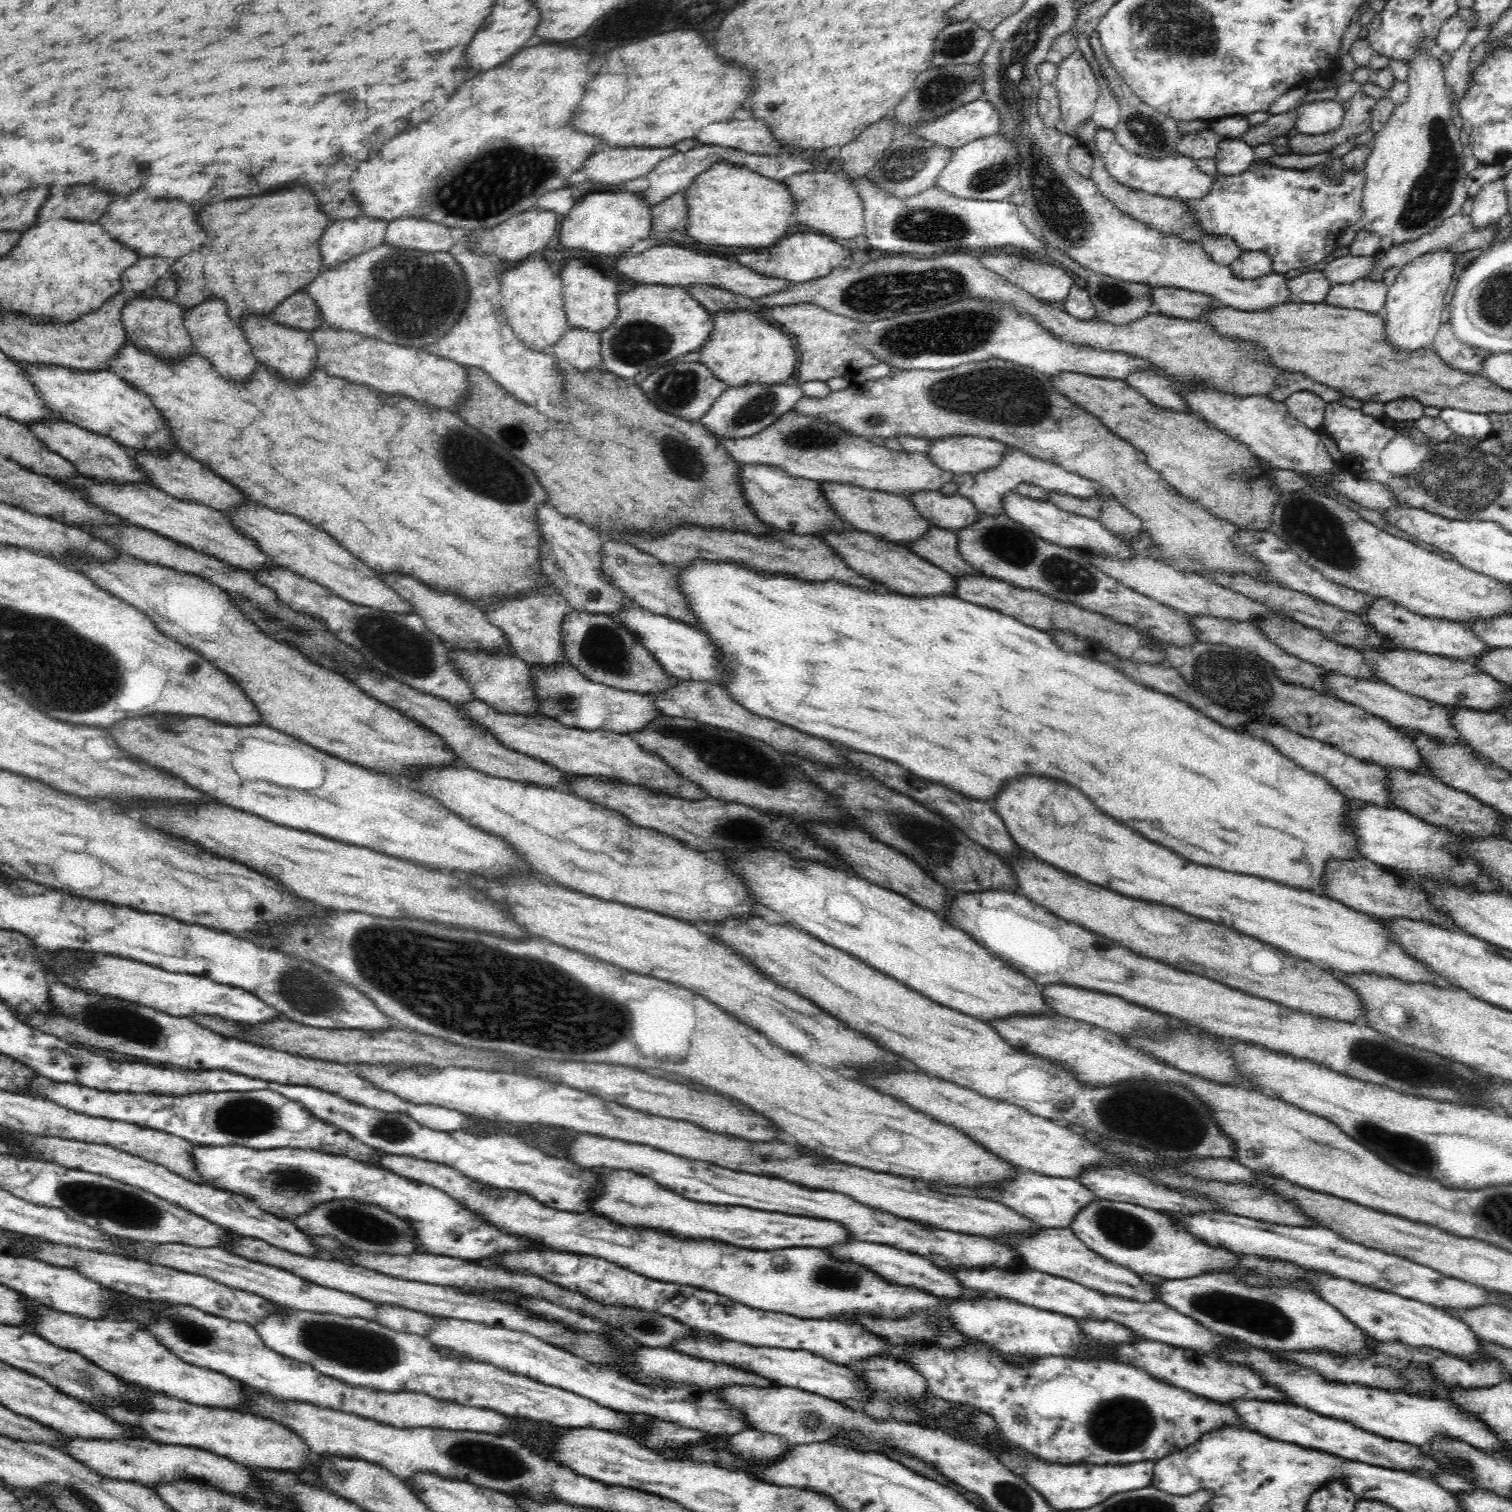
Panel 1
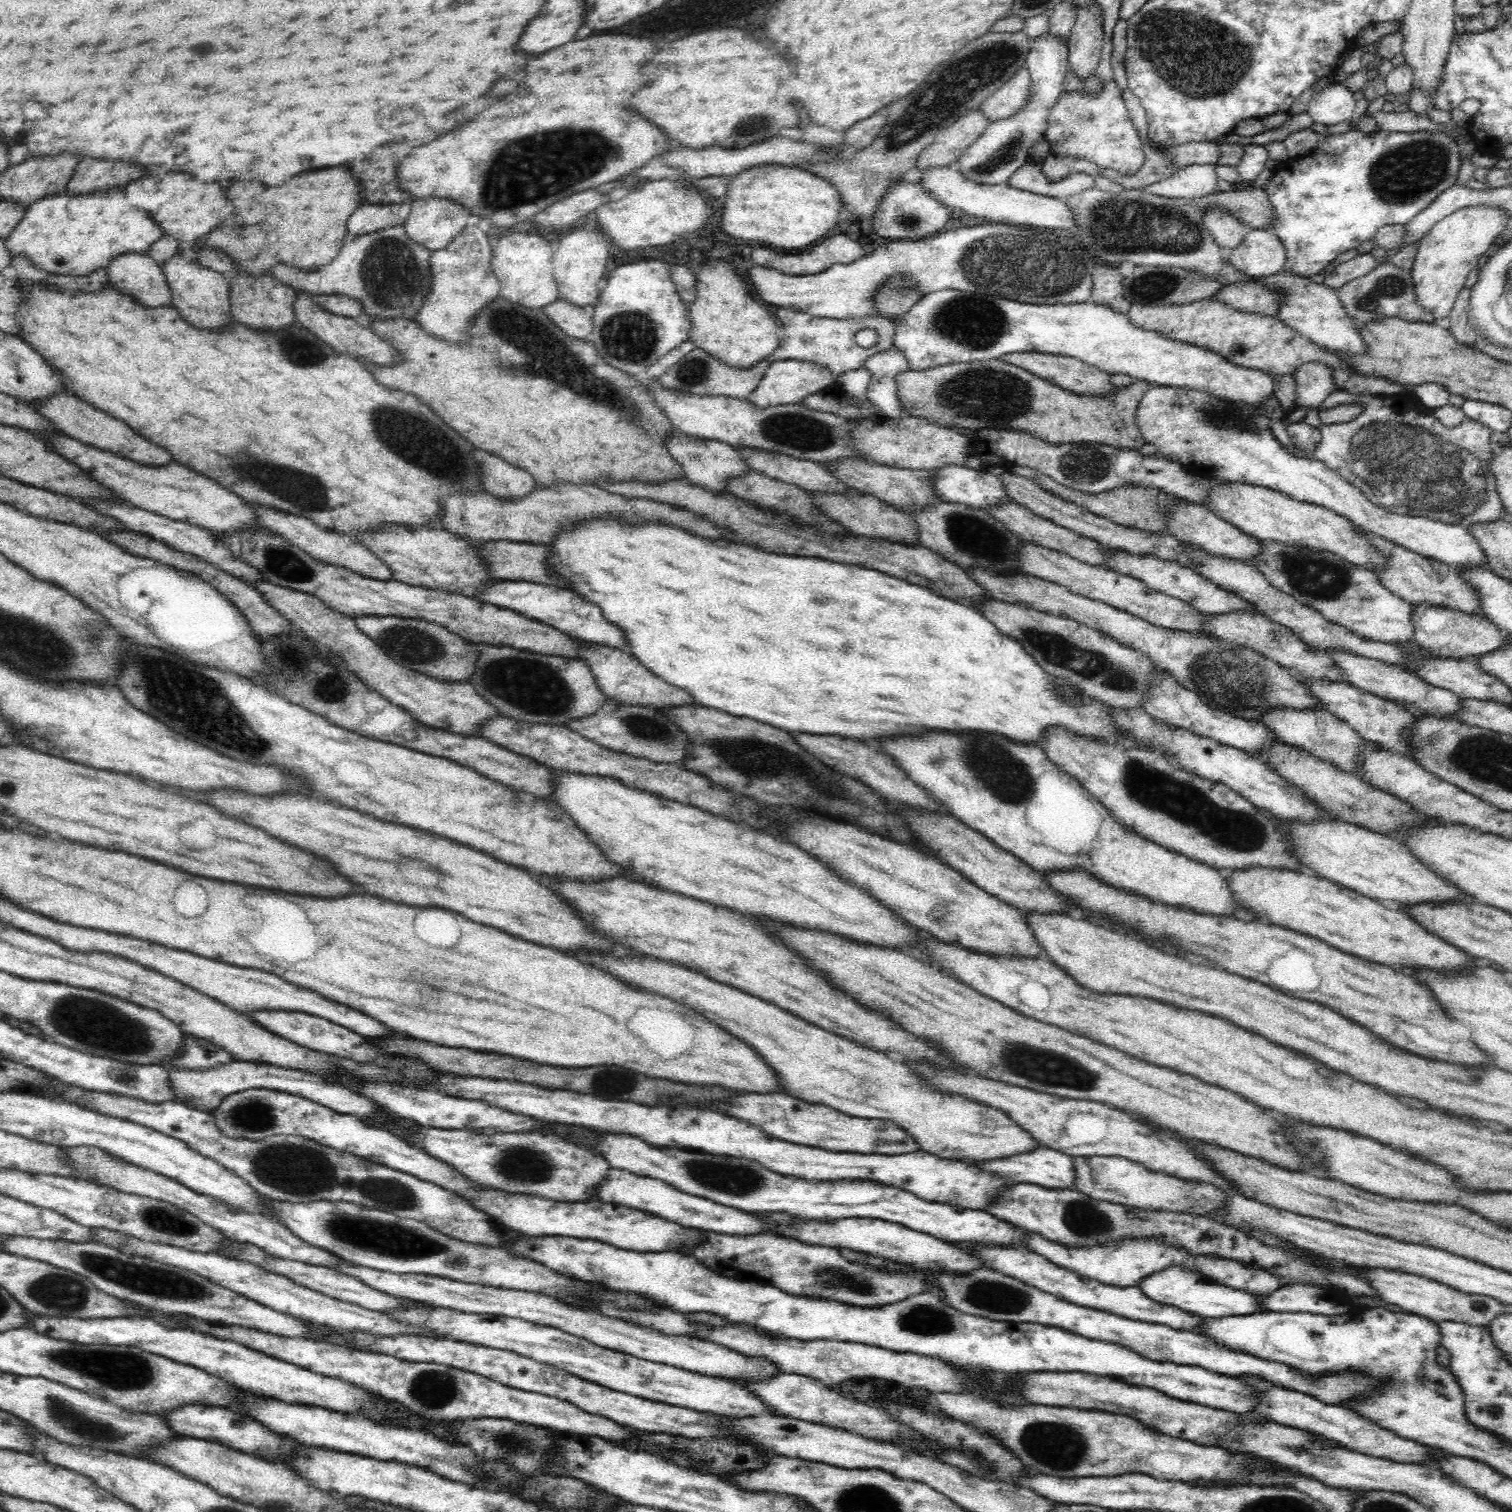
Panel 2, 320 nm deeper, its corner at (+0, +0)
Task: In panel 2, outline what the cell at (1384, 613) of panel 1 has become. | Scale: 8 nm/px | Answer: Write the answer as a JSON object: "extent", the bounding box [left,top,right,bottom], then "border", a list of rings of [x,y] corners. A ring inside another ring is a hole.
{"extent":[1244,540,1412,643],"border":[[[1255,540],[1259,542],[1259,554],[1244,562],[1258,570],[1274,588],[1362,638],[1383,643],[1412,640],[1411,605],[1382,586],[1372,571],[1324,550]]]}

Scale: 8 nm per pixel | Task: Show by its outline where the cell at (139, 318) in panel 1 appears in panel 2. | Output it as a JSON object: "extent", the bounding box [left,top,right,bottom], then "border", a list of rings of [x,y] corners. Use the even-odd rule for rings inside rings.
{"extent":[104,252,171,306],"border":[[[130,252],[114,256],[108,266],[104,266],[109,284],[131,295],[144,306],[170,306],[171,292],[160,264],[148,254]]]}

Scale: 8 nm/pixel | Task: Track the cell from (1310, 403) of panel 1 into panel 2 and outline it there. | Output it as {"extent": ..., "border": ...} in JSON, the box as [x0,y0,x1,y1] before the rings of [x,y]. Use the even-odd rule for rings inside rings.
{"extent":[1293,362,1338,408],"border":[[[1304,362],[1293,372],[1295,404],[1306,408],[1320,406],[1338,388],[1334,382],[1334,368],[1325,362]]]}

